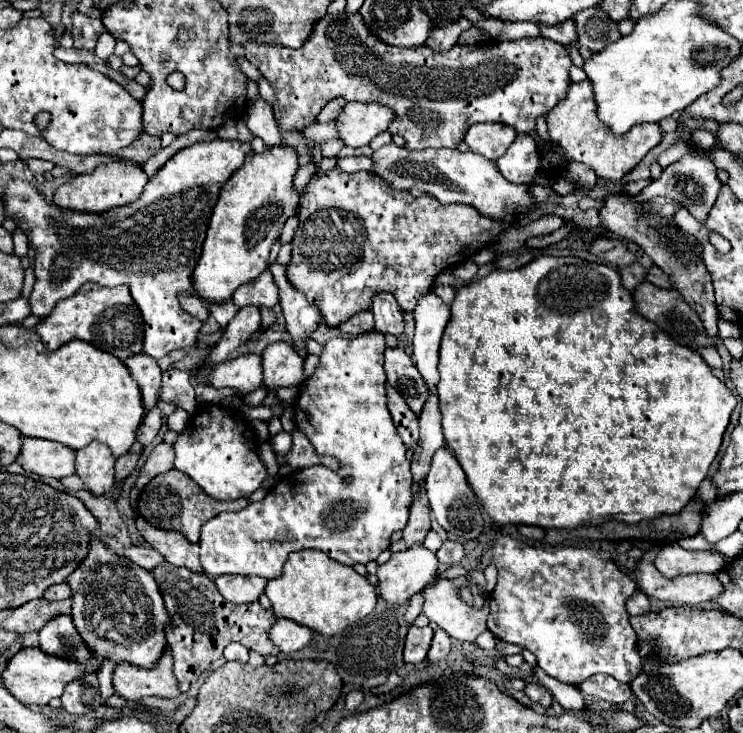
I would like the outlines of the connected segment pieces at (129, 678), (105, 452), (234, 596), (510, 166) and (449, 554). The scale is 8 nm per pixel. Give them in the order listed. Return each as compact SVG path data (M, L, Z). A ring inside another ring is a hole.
M170 650L164 652L162 660L152 670L128 666L126 662L122 662L114 670L112 684L114 684L116 694L124 700L140 700L148 696L176 698L180 694L178 680L174 678Z
M92 442L76 452L76 474L92 494L104 496L114 484L114 462L116 458L106 444Z
M220 576L214 580L218 586L218 592L228 600L236 604L248 604L258 602L260 594L266 588L266 580L260 576Z
M518 134L516 140L510 144L506 154L496 160L504 178L516 184L528 184L534 180L540 158L538 158L538 144L532 134Z
M444 542L442 548L436 552L436 558L438 562L446 568L446 566L452 566L452 564L460 564L460 560L464 558L464 548L460 542Z

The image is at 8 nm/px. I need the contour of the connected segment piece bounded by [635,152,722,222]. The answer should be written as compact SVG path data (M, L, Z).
M690 152L682 160L670 164L668 168L664 168L660 178L652 180L652 184L648 188L644 188L635 196L635 201L644 203L656 198L656 196L668 196L674 202L678 202L680 206L684 206L686 210L690 210L702 222L704 218L708 218L708 210L714 206L714 202L718 198L720 186L722 186L722 182L716 176L716 166L712 164L712 160L706 158L704 154Z

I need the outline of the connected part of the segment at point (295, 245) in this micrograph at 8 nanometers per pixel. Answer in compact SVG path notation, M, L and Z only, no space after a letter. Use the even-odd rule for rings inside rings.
M332 168L332 170L324 172L324 174L314 174L312 180L306 184L306 190L304 190L304 196L302 196L300 208L298 208L298 230L296 230L294 240L292 240L292 260L290 260L288 268L286 268L286 276L288 276L288 282L296 290L304 292L308 302L314 304L320 310L322 320L324 320L326 326L340 326L346 320L350 320L354 314L358 314L362 310L368 310L372 306L372 296L378 294L378 292L392 292L396 296L396 300L398 300L400 310L402 312L412 312L416 302L418 302L418 298L422 294L426 294L434 286L434 280L436 280L436 276L442 270L470 260L488 242L494 242L502 230L504 230L504 226L500 226L500 222L492 222L490 218L478 214L476 208L472 208L472 206L466 206L466 204L440 204L430 194L412 196L410 192L404 192L404 190L392 190L374 172L352 172L352 174L348 174L348 172L342 172L340 168Z

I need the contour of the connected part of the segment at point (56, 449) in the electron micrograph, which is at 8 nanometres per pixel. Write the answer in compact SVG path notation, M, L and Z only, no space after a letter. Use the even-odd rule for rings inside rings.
M24 438L18 456L20 466L26 472L50 478L64 478L74 474L74 452L58 442Z

